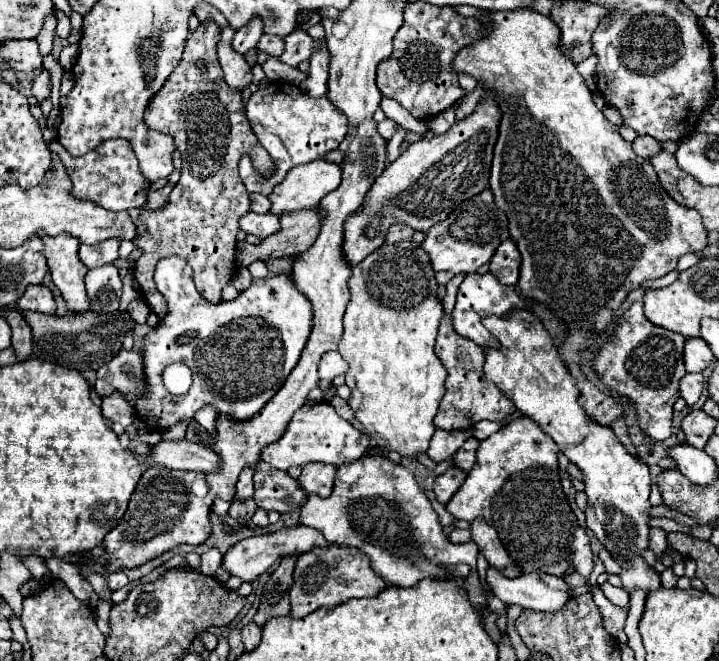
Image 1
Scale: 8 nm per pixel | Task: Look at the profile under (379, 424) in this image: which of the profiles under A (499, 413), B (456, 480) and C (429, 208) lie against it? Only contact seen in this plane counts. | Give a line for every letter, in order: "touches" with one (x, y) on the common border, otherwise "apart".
A: touches (443, 368)
B: apart
C: touches (367, 255)

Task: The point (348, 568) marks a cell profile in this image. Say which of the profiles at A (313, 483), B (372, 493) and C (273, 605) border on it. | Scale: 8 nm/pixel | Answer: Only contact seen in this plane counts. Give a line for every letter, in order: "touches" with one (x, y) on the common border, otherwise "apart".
A: apart
B: touches (367, 556)
C: touches (291, 586)

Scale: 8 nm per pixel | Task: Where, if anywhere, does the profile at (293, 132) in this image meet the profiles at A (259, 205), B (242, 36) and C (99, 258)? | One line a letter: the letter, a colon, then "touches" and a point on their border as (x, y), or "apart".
A: touches (259, 193)
B: apart
C: apart

